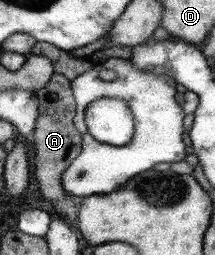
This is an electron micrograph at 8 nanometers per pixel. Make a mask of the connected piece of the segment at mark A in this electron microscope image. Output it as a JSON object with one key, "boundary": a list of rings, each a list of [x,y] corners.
{"boundary":[[[53,73],[49,82],[35,91],[38,100],[38,115],[33,130],[32,144],[34,144],[34,178],[37,178],[40,192],[45,200],[52,204],[52,213],[58,214],[68,226],[74,228],[77,216],[77,203],[74,204],[62,187],[60,187],[60,174],[78,157],[81,148],[80,133],[72,125],[74,118],[74,99],[70,90],[70,81],[61,74]]]}

